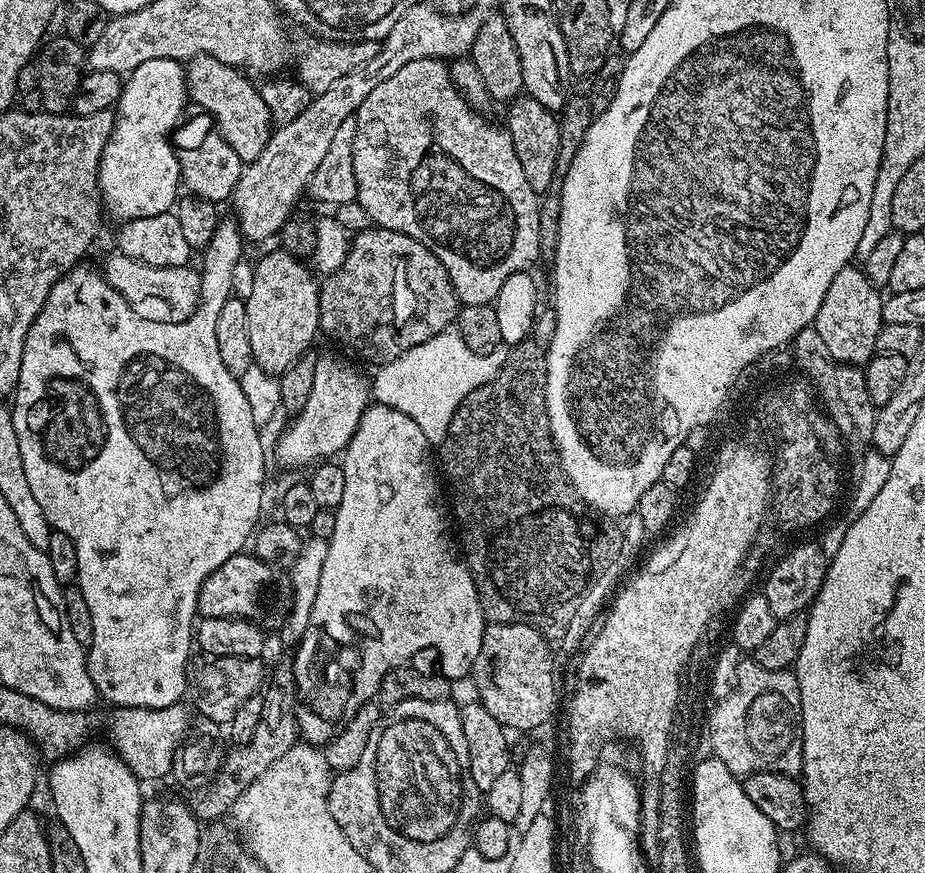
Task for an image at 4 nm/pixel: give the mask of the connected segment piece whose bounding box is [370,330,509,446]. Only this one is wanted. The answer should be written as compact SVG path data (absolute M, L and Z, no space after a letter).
M455 330L440 332L434 338L406 350L389 364L375 369L376 377L370 380L371 395L375 403L385 404L394 410L402 410L426 434L429 445L438 446L446 438L450 422L456 417L460 404L478 386L490 382L500 373L509 349L501 346L492 352L475 352L462 342Z

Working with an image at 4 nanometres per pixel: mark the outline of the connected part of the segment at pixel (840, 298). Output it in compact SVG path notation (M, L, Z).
M849 266L834 274L834 282L830 282L830 290L826 290L826 298L822 298L822 306L814 321L832 360L838 364L864 366L877 355L875 343L880 328L885 324L883 305L881 289L868 281L863 267Z

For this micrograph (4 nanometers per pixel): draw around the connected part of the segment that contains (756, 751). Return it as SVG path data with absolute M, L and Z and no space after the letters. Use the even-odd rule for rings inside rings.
M741 659L738 666L738 678L732 693L725 700L715 701L712 713L708 716L708 744L712 747L711 755L715 759L726 762L726 766L736 776L741 778L754 774L755 772L777 772L787 776L799 777L804 771L804 755L802 754L802 698L800 697L800 687L796 681L795 671L792 670L766 670L766 666L757 664L755 659Z

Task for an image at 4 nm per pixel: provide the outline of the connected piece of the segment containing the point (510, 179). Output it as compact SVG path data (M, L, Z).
M429 58L426 60L415 60L414 62L406 62L406 66L402 66L402 70L398 70L398 74L392 75L391 78L386 78L386 82L374 90L370 90L370 95L366 98L366 102L362 102L362 106L358 106L354 123L356 129L354 130L354 178L356 179L356 198L355 201L360 203L362 209L366 210L369 215L371 223L381 228L389 228L395 232L406 234L410 238L414 238L418 242L422 242L422 246L426 246L430 251L436 255L438 262L442 262L442 266L446 270L446 274L452 283L452 289L456 291L457 301L461 305L466 304L492 304L496 296L502 288L502 284L506 282L506 278L510 278L512 274L519 272L528 272L532 267L531 264L542 255L540 247L540 205L542 203L541 197L534 190L530 190L530 182L526 182L526 173L523 172L522 166L518 163L518 154L514 154L514 142L510 142L510 134L507 127L496 124L484 124L484 120L480 117L481 113L473 109L472 105L460 95L459 90L456 88L456 83L452 80L452 73L449 65L440 58Z

